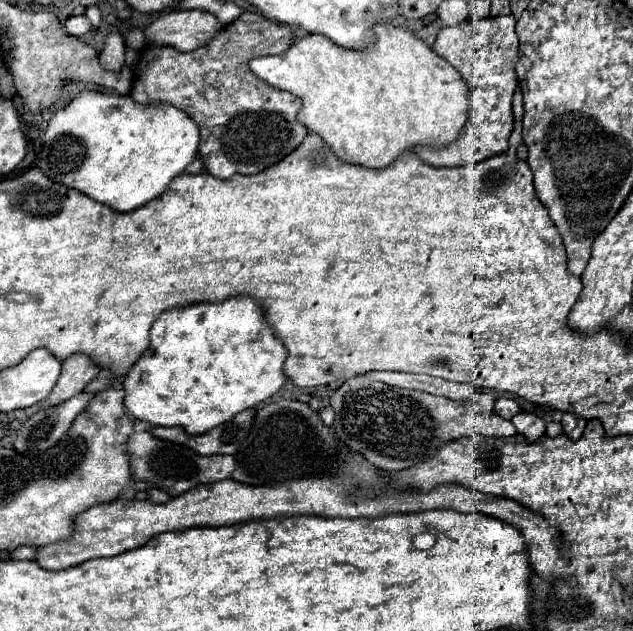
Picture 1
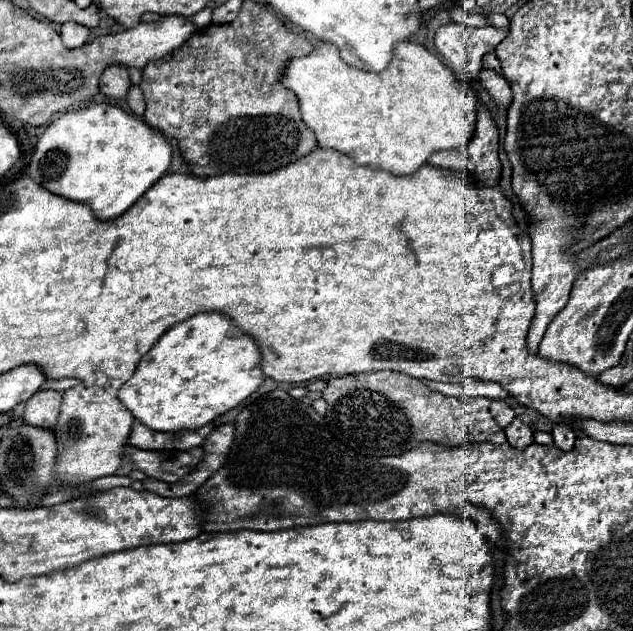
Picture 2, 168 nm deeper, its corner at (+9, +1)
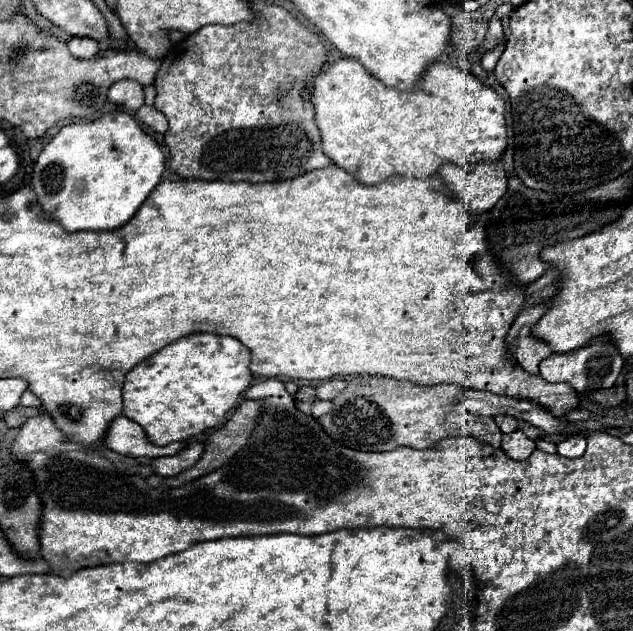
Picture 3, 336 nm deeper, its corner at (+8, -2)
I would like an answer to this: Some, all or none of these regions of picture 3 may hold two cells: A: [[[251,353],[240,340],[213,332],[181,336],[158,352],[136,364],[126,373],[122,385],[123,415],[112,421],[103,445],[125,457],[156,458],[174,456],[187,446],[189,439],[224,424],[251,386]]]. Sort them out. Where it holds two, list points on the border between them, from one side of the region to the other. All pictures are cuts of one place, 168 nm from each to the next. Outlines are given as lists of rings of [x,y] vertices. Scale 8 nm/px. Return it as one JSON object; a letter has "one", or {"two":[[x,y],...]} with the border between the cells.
{"A":{"two":[[123,415],[135,421],[157,445],[165,445],[176,440],[186,442]]}}

